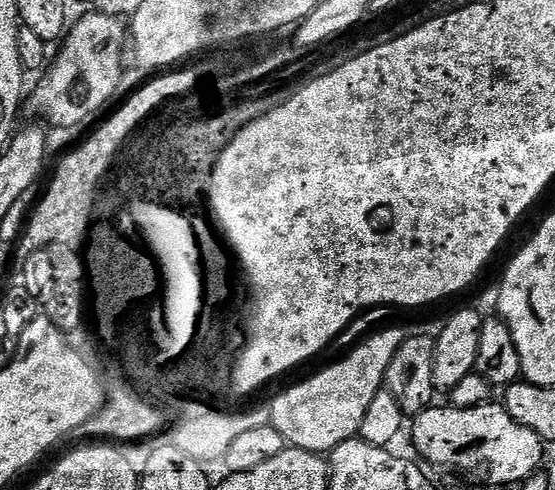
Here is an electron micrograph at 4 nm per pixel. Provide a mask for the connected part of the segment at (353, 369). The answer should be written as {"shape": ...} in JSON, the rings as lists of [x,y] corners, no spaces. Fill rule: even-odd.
{"shape":[[[382,330],[371,338],[366,338],[347,358],[334,362],[331,366],[323,368],[319,374],[298,382],[295,386],[287,388],[283,394],[274,398],[274,403],[268,406],[268,422],[284,436],[284,440],[295,450],[311,450],[313,454],[325,455],[335,450],[344,440],[355,437],[358,434],[360,424],[364,420],[364,412],[368,412],[368,404],[372,404],[372,396],[376,396],[383,389],[385,373],[397,350],[408,337],[407,331]]]}

